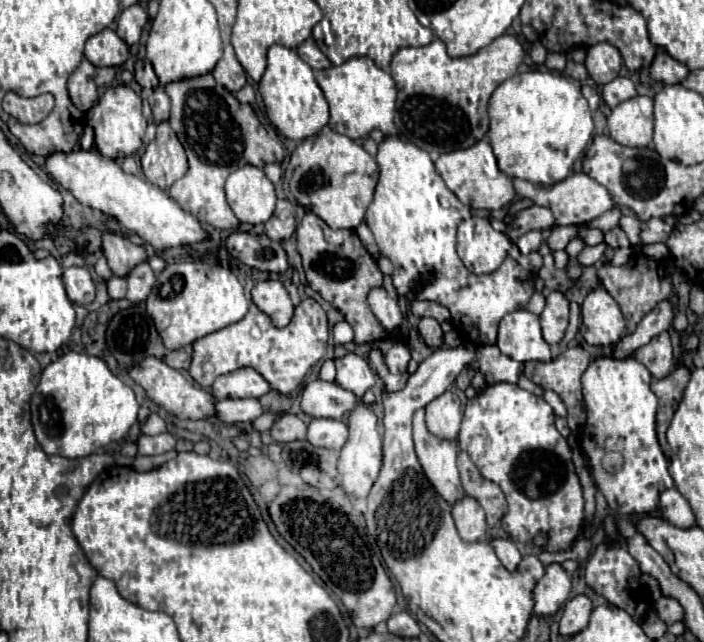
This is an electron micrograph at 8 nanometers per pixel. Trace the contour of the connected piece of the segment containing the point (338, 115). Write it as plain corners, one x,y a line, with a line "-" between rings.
358,56
346,60
342,66
330,66
316,72
316,80
330,104
330,128
352,140
366,138
372,130
382,130
384,134
394,134
394,106
396,106
396,84
394,78
378,68
370,58

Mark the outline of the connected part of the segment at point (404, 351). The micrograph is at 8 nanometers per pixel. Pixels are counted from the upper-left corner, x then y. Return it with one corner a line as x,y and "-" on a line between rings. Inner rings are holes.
392,344
392,348
384,356
384,362
392,374
406,372
410,362
410,348
404,344

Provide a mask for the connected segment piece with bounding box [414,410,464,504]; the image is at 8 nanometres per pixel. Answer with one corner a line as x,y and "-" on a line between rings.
418,410
414,414
414,446
424,474
428,476
436,492
448,504
456,504
464,496
456,468
458,442
442,438
438,440
434,434
430,434
424,422
424,410

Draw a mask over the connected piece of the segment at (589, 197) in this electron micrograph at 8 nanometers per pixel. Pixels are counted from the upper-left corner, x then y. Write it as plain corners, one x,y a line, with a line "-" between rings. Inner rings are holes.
574,172
566,180
562,180
558,184
552,184
550,188
542,188
542,186
536,186
536,184
532,184
528,180
514,178
514,188
516,188
516,194
520,194
522,198
530,198
530,200
534,200
534,204
550,208
552,214
554,214
556,226
588,224
590,220
594,220
594,218
598,218
604,212
614,208
612,194
600,182
596,182
594,178
586,176
584,172

